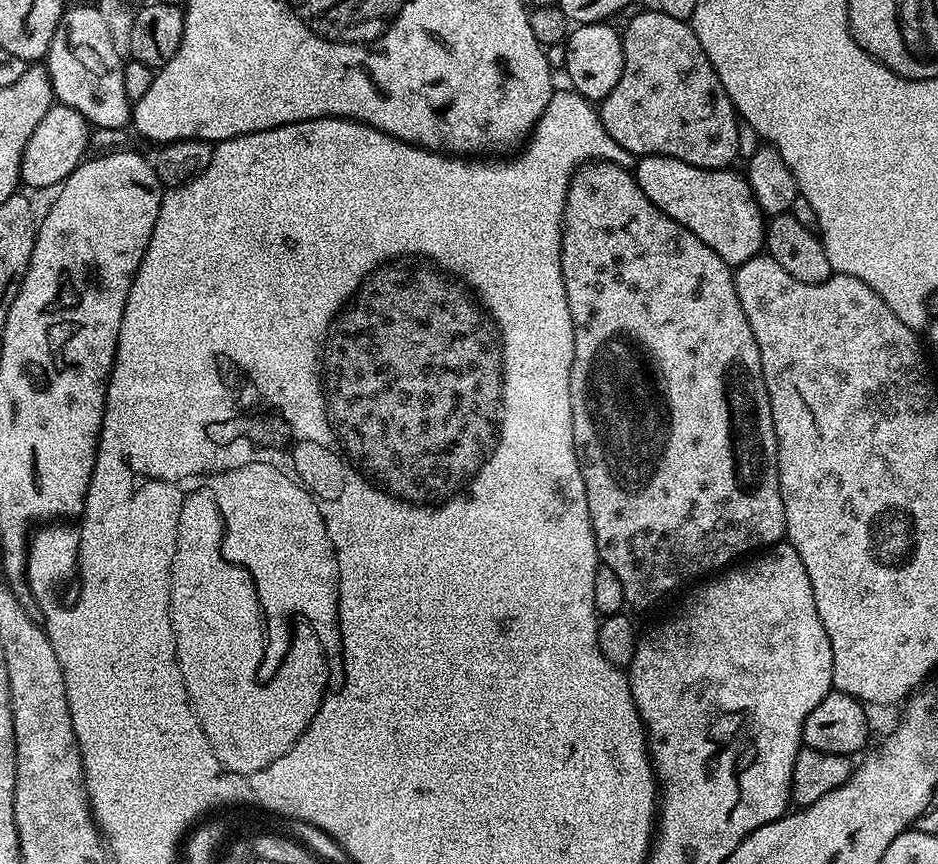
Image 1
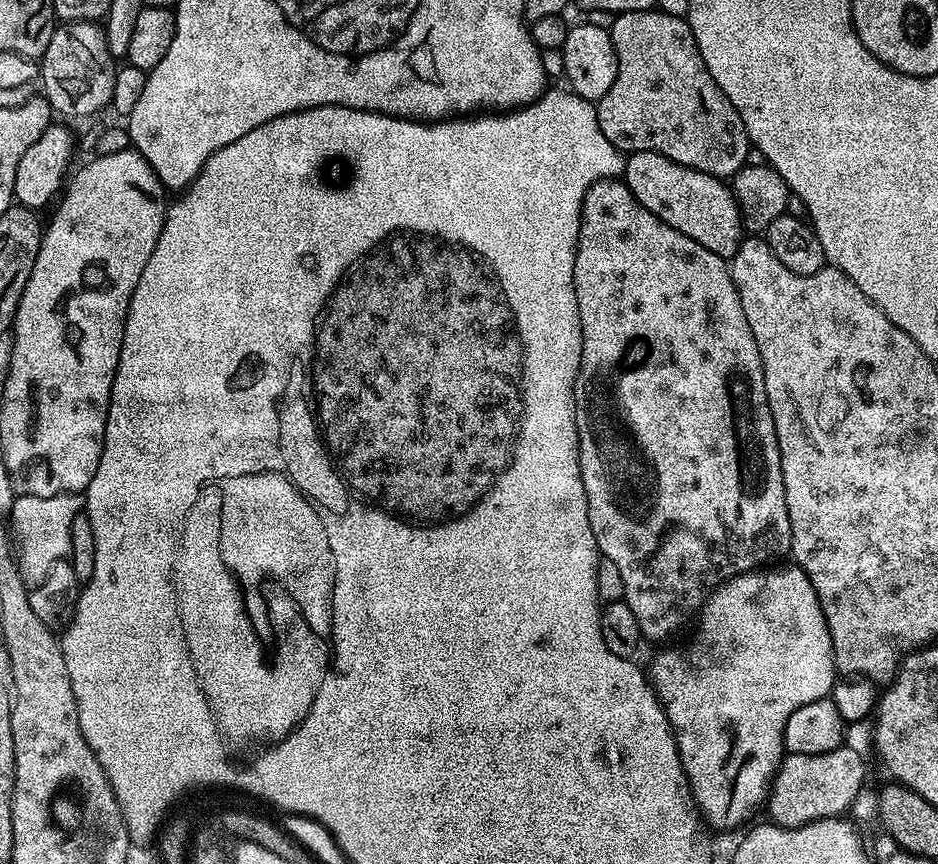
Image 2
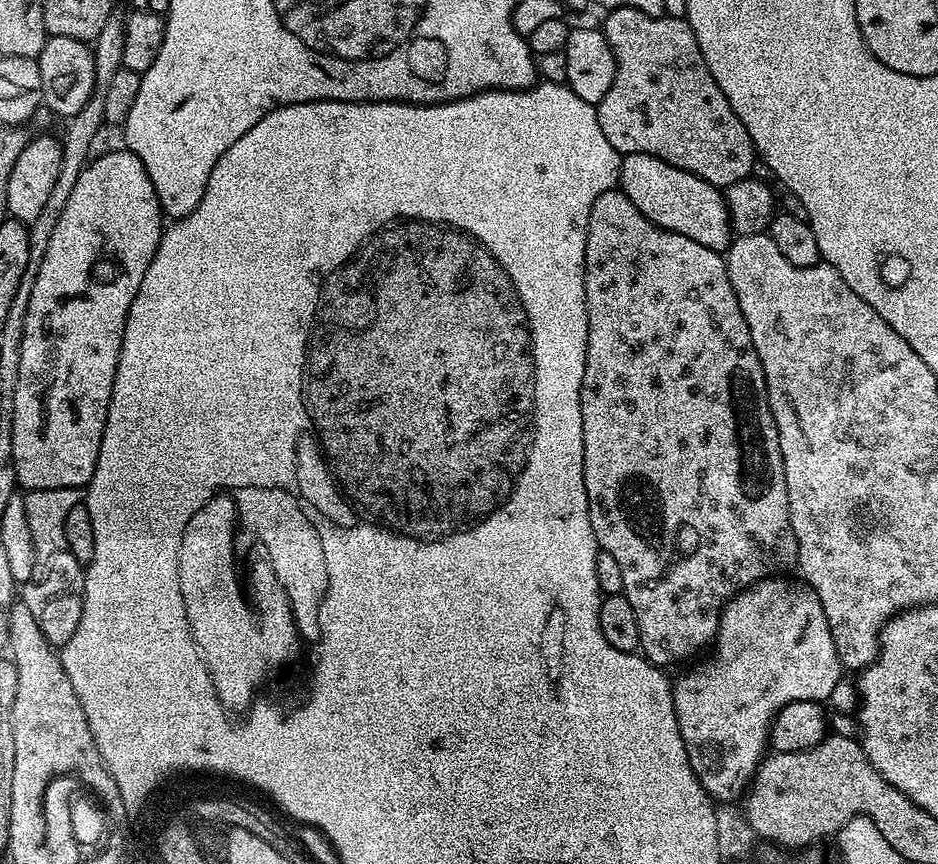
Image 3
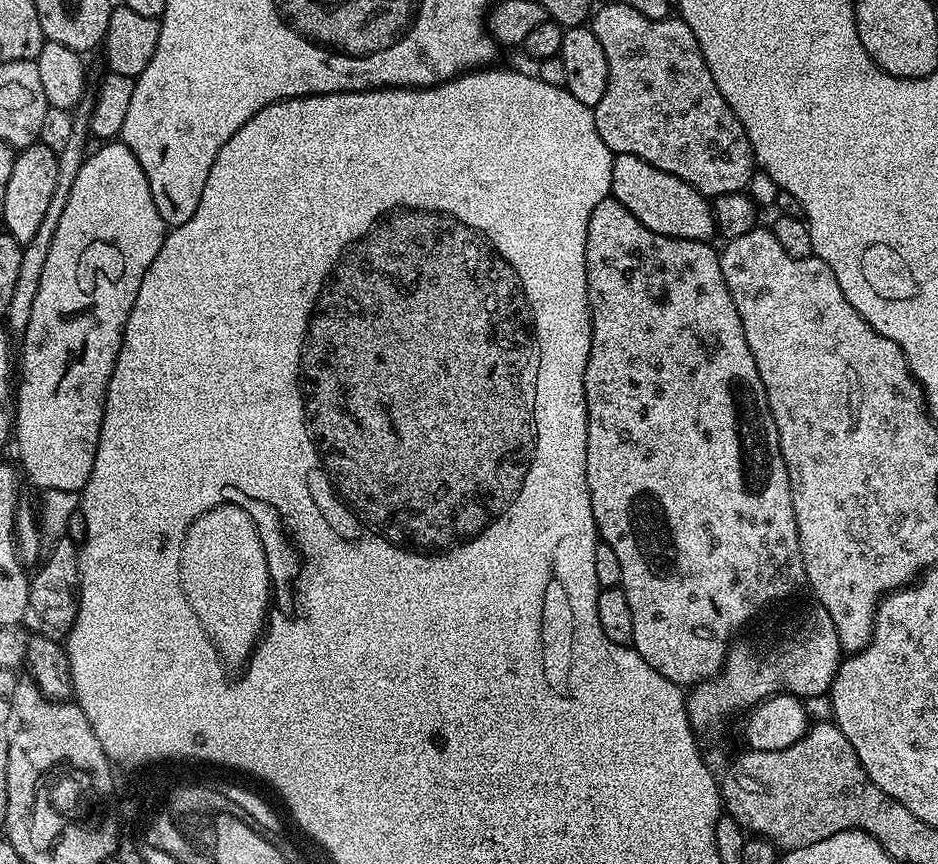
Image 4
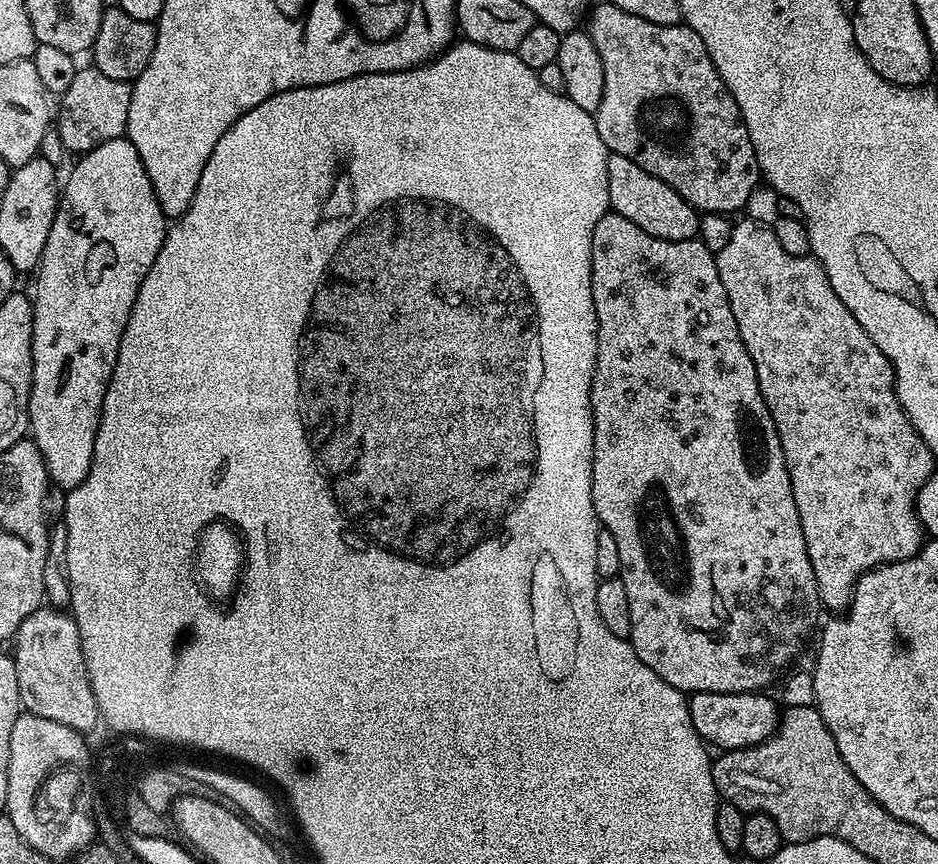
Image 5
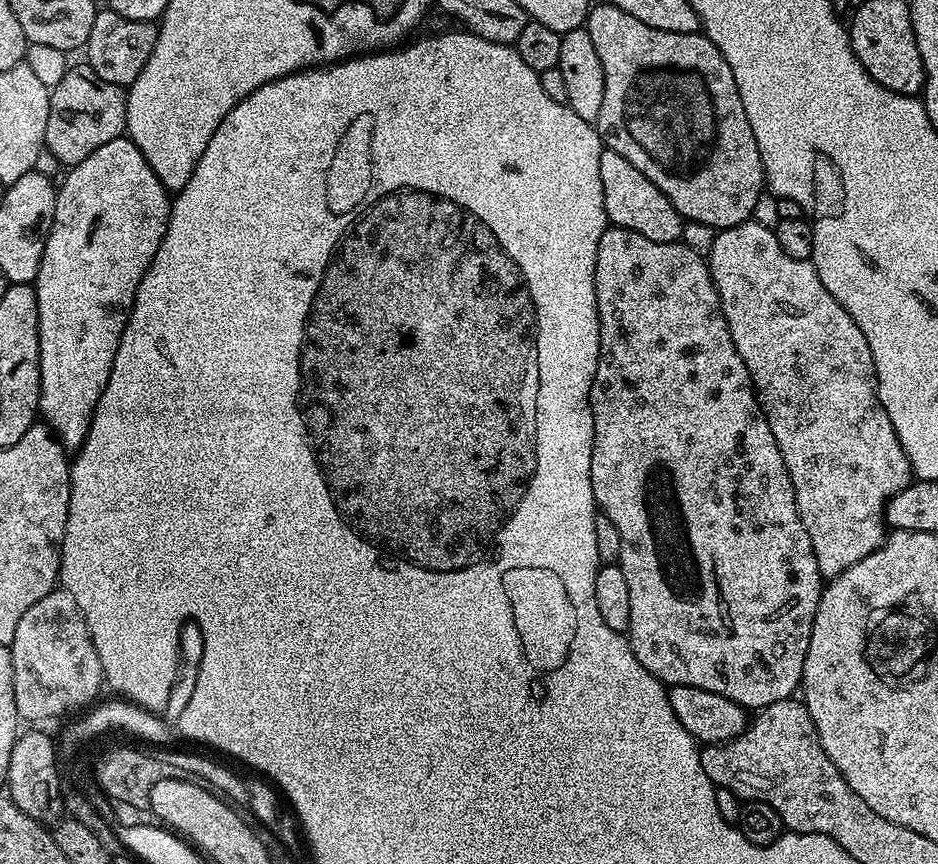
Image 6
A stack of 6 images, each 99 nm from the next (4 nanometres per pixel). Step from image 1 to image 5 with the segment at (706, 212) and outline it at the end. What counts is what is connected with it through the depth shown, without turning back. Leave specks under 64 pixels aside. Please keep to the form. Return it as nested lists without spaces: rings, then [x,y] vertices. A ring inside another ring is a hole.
[[[609,155],[606,166],[608,179],[608,202],[611,211],[622,218],[630,218],[634,226],[642,226],[646,234],[657,236],[663,240],[690,240],[699,233],[700,216],[695,208],[678,194],[662,178],[654,178],[654,174],[646,174],[638,162],[630,162],[630,158]]]

